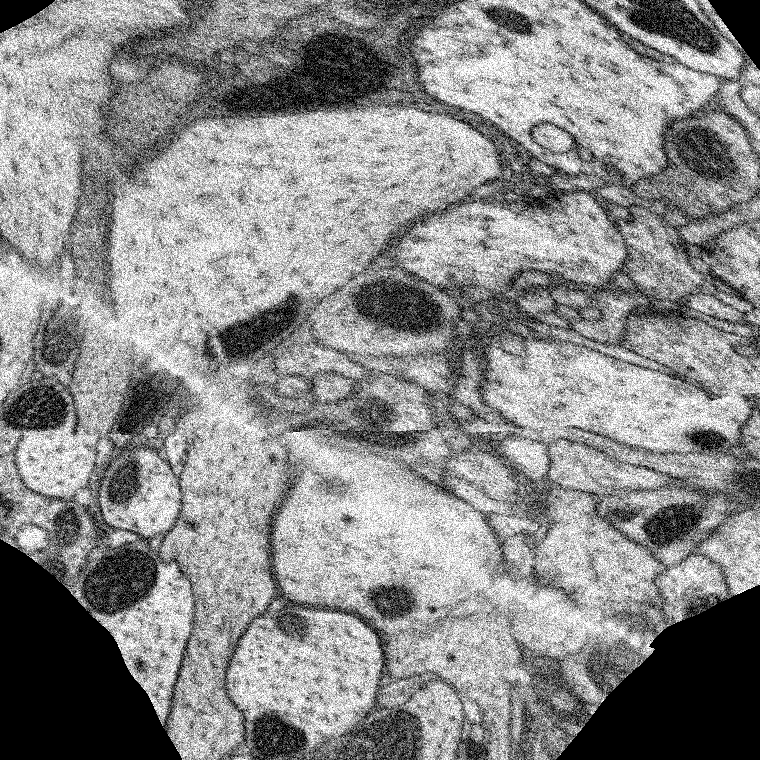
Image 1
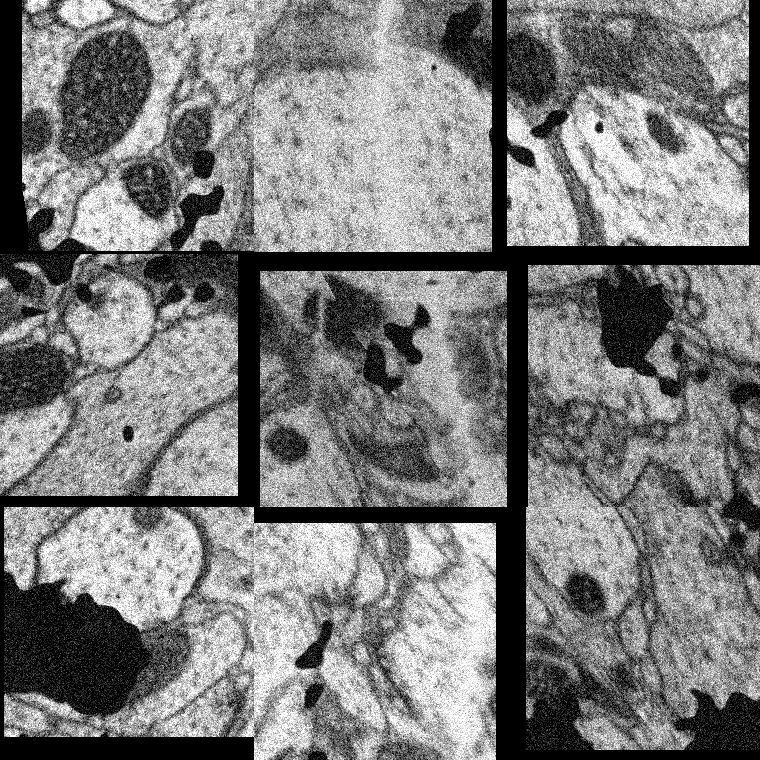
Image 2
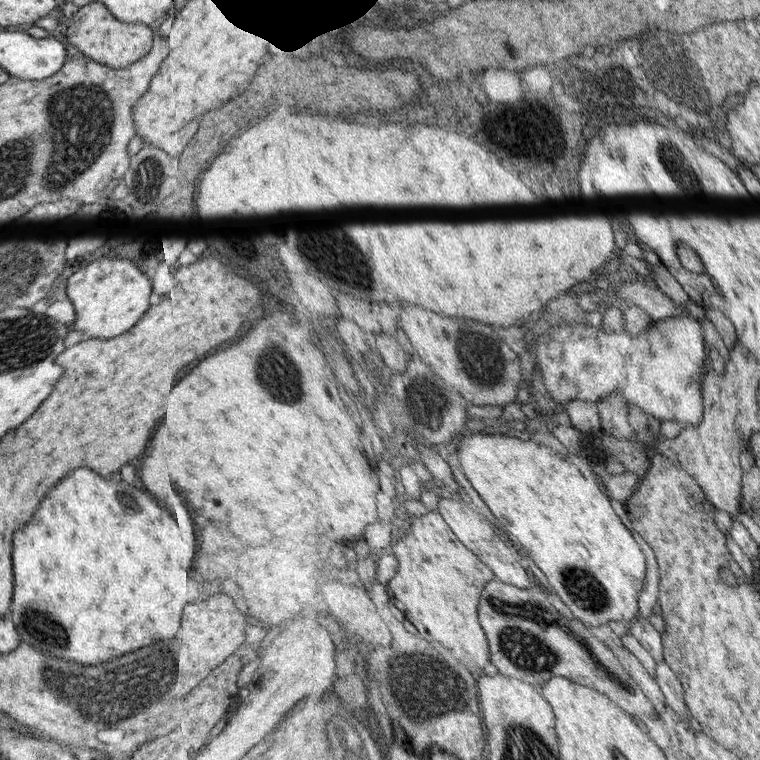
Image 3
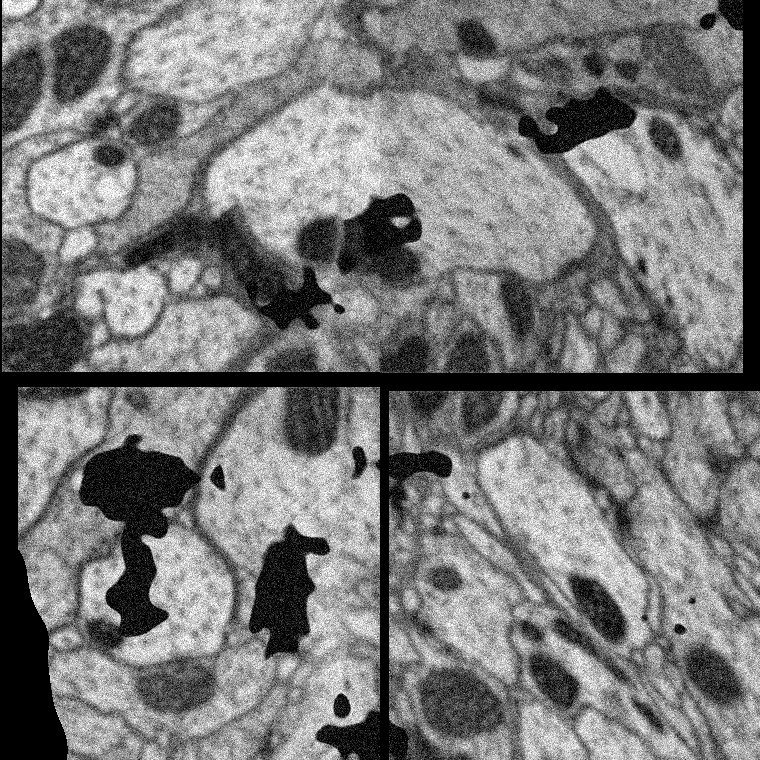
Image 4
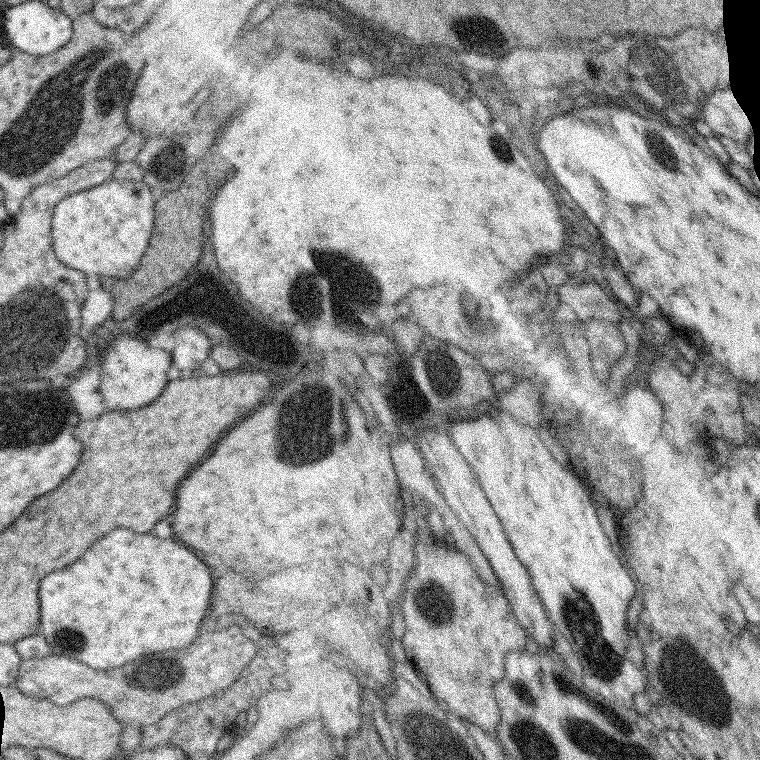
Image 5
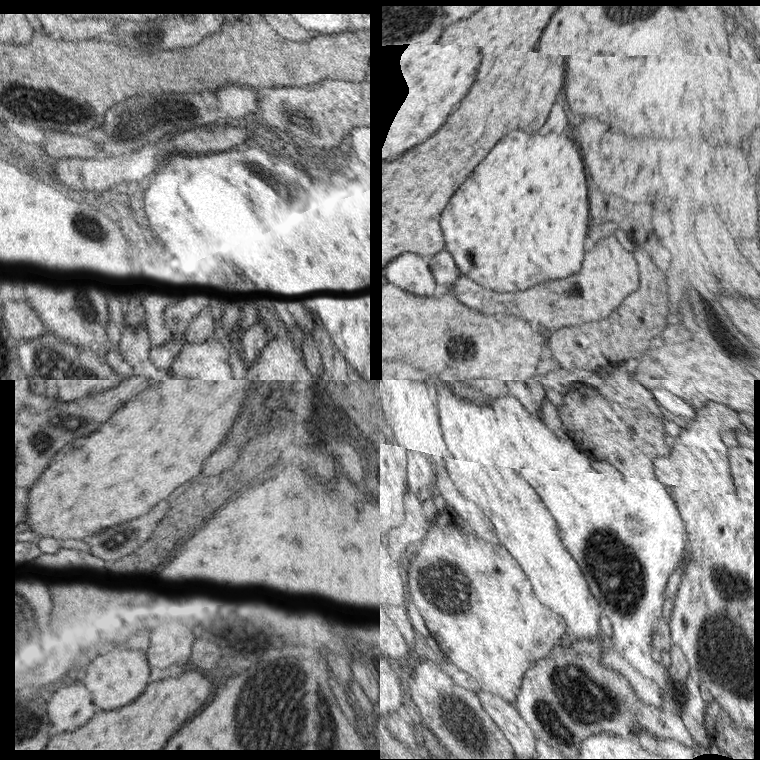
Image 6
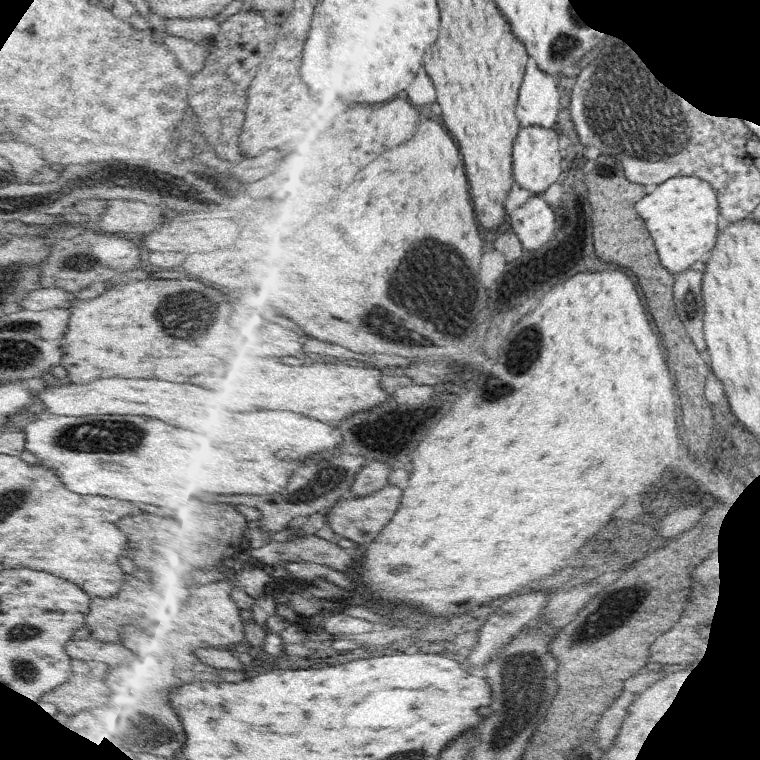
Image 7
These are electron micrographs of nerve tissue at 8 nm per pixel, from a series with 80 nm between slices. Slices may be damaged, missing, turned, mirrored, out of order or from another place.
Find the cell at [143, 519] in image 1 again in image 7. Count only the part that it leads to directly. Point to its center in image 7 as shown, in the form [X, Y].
[537, 164]

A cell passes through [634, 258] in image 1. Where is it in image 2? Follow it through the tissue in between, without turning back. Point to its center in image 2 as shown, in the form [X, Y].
[699, 447]

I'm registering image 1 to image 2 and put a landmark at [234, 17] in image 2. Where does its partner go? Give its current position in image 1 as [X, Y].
[25, 200]

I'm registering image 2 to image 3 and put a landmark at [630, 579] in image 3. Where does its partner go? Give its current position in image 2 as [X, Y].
[626, 574]

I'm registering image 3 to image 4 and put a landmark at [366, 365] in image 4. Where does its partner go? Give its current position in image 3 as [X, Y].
[335, 361]

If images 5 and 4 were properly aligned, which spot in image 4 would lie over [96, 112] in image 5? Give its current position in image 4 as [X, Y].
[67, 79]

